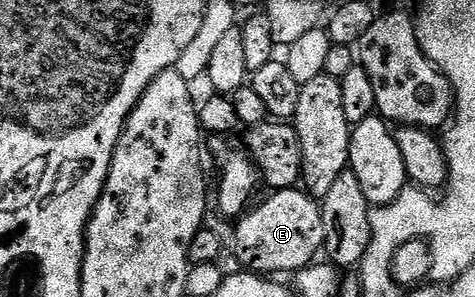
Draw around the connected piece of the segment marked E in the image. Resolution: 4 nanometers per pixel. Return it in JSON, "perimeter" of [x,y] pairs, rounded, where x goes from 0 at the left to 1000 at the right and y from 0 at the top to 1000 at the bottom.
{"perimeter":[[[636,636],[568,650],[545,697],[528,694],[491,764],[503,902],[554,933],[583,929],[583,912],[640,909],[672,869],[686,811],[676,694]]]}

